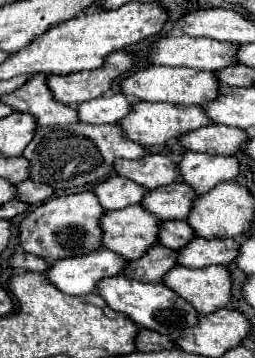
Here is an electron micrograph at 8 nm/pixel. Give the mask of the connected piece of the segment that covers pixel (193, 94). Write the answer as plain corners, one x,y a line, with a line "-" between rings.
152,65
146,69
138,69
126,79
122,79
122,93
128,97
140,97
140,101
166,101
166,103
182,103
182,105
204,105
214,101
220,95
222,83
212,71
198,71
188,67
164,67

